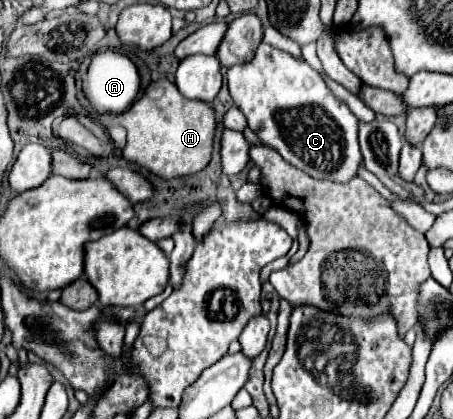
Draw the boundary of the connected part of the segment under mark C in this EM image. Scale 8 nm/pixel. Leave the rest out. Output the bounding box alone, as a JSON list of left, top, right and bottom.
[228,42,362,182]

